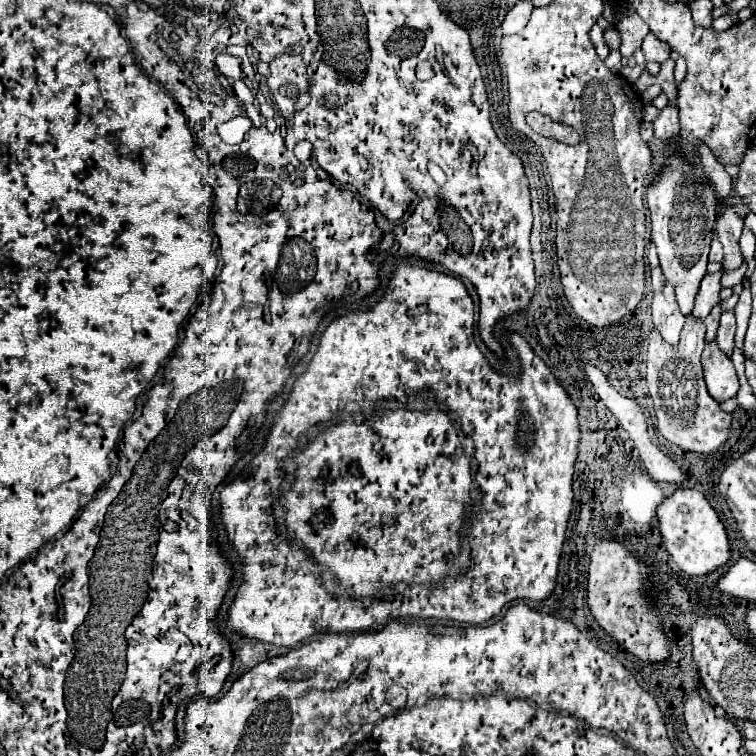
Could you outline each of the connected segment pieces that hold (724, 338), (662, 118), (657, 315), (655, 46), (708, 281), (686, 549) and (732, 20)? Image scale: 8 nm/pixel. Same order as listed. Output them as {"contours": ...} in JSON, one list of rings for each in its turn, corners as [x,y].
{"contours":[[[[724,311],[720,317],[720,327],[718,327],[718,345],[724,353],[732,355],[734,349],[734,333],[736,333],[736,321],[734,321],[734,311]]],[[[666,105],[658,117],[654,119],[654,135],[664,143],[664,141],[680,141],[680,125],[678,125],[678,107]]],[[[668,281],[660,291],[654,293],[652,317],[654,317],[654,327],[660,329],[660,335],[664,337],[664,341],[668,341],[670,345],[676,345],[684,325],[684,315],[680,313],[680,307],[674,297],[674,289]]],[[[648,33],[644,43],[642,43],[642,51],[646,55],[648,61],[658,61],[664,63],[670,57],[670,47],[666,41],[660,41],[654,33]]],[[[724,269],[716,271],[716,273],[706,273],[706,277],[702,279],[700,283],[700,291],[696,295],[696,305],[694,305],[694,315],[704,319],[712,305],[716,305],[720,301],[720,291],[722,291],[722,283],[720,283],[720,277],[722,277]]],[[[676,489],[670,499],[666,499],[658,507],[658,521],[662,541],[676,561],[676,565],[688,575],[710,575],[724,567],[730,557],[730,541],[722,521],[718,519],[716,511],[710,507],[706,497],[696,489]]],[[[734,13],[734,15],[722,15],[722,17],[716,17],[714,23],[712,23],[712,27],[714,27],[716,31],[726,31],[726,29],[730,29],[730,27],[736,25],[736,23],[738,23],[738,15]]]]}

